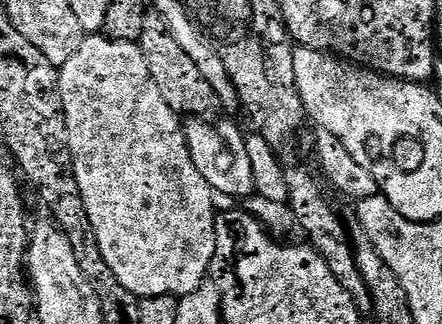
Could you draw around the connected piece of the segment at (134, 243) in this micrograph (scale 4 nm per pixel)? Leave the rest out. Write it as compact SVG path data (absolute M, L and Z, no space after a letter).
M104 35L84 36L77 51L73 52L69 61L60 68L63 74L62 97L66 104L68 143L66 152L71 152L70 171L77 173L77 197L81 209L87 212L87 221L91 224L91 233L95 236L95 245L107 264L107 269L119 280L119 285L127 293L132 293L135 299L157 296L183 298L196 293L203 283L208 280L207 272L211 269L211 260L217 257L215 201L213 190L209 183L201 177L200 171L190 159L190 151L184 139L184 128L179 125L181 117L174 113L169 105L160 99L156 81L157 73L153 65L149 65L148 56L143 54L139 45L134 41L111 41Z

